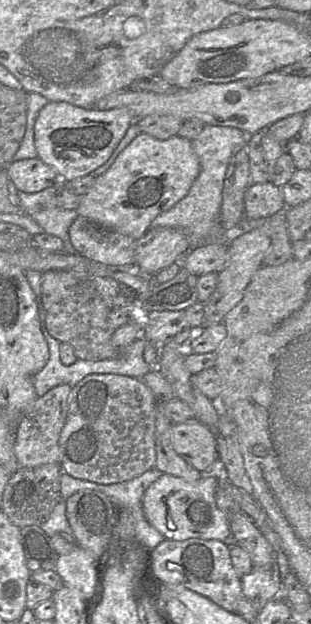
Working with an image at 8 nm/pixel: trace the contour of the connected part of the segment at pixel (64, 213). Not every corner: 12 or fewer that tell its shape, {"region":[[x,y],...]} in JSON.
{"region":[[57,183],[37,193],[17,190],[25,216],[76,254],[69,227],[76,210],[57,205]]}

